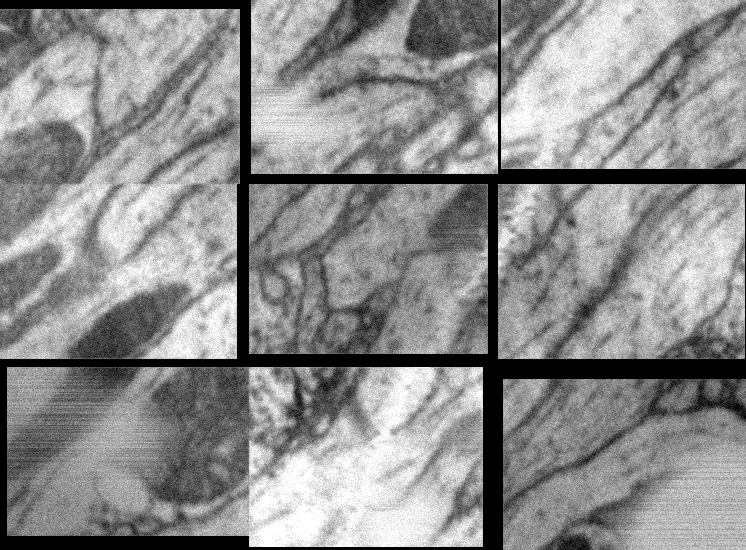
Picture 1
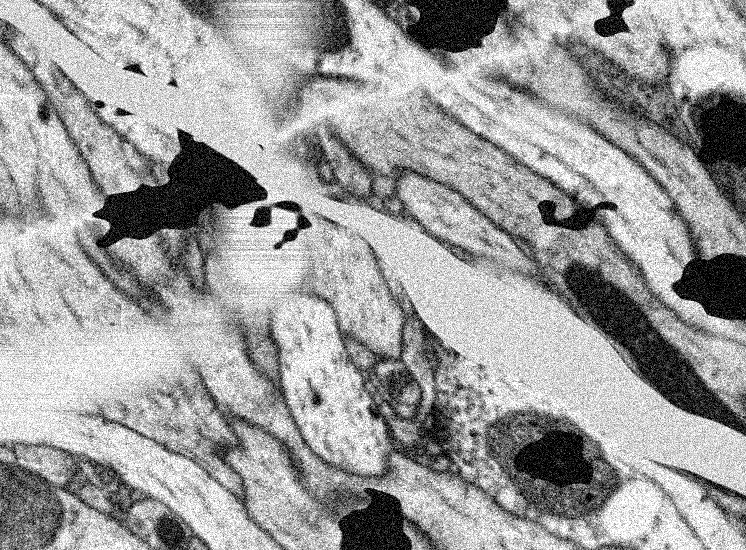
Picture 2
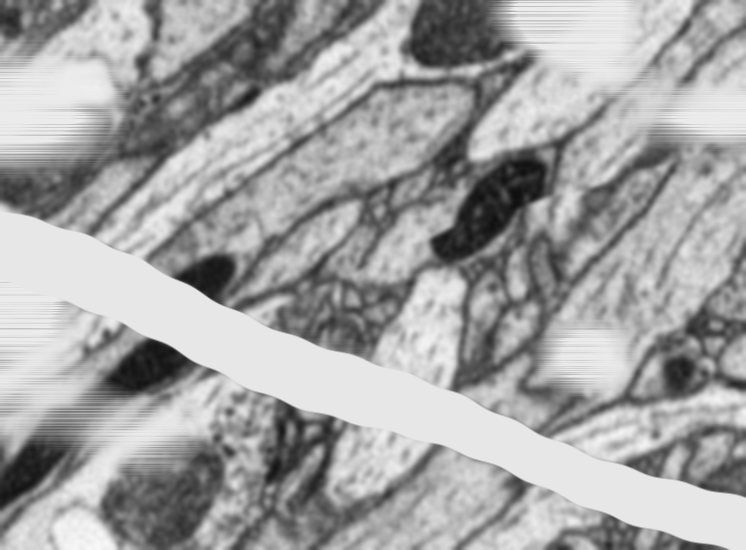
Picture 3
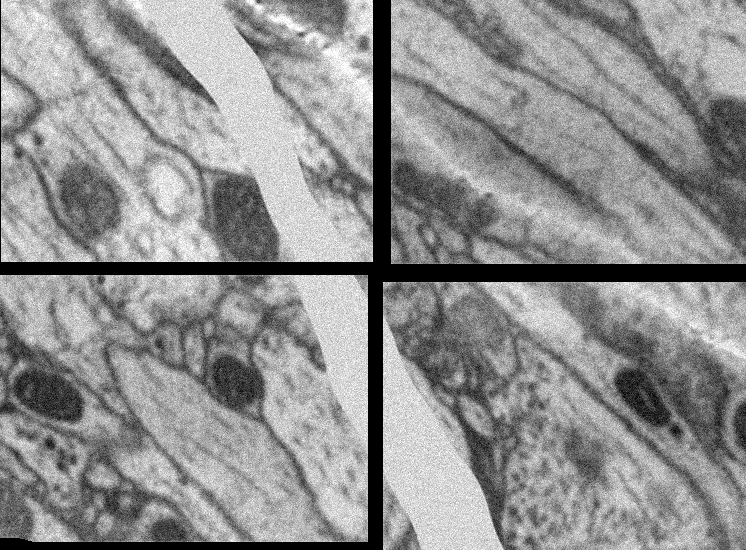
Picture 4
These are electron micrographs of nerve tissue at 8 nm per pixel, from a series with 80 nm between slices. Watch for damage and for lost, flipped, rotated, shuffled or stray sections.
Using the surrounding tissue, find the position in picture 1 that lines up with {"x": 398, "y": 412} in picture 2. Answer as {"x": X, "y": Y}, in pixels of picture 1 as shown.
{"x": 332, "y": 378}

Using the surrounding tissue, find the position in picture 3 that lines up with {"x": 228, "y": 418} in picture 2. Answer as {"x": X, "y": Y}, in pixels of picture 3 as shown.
{"x": 519, "y": 374}

